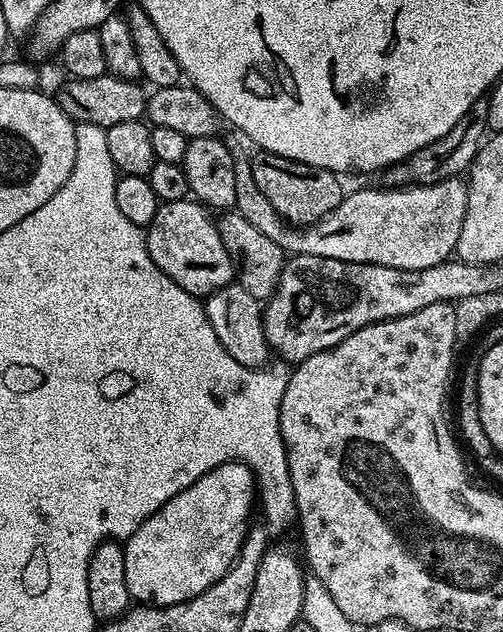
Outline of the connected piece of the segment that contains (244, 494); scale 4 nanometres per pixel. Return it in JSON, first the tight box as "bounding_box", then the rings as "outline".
{"bounding_box":[123,463,255,607],"outline":[[[224,463],[211,469],[211,473],[203,473],[195,485],[183,489],[183,493],[171,497],[167,505],[146,517],[143,525],[139,525],[139,529],[135,529],[135,533],[131,533],[131,537],[123,543],[127,569],[125,584],[130,600],[151,607],[179,605],[199,597],[199,593],[223,578],[236,563],[251,526],[249,518],[253,515],[253,487],[255,473],[247,464]]]}

